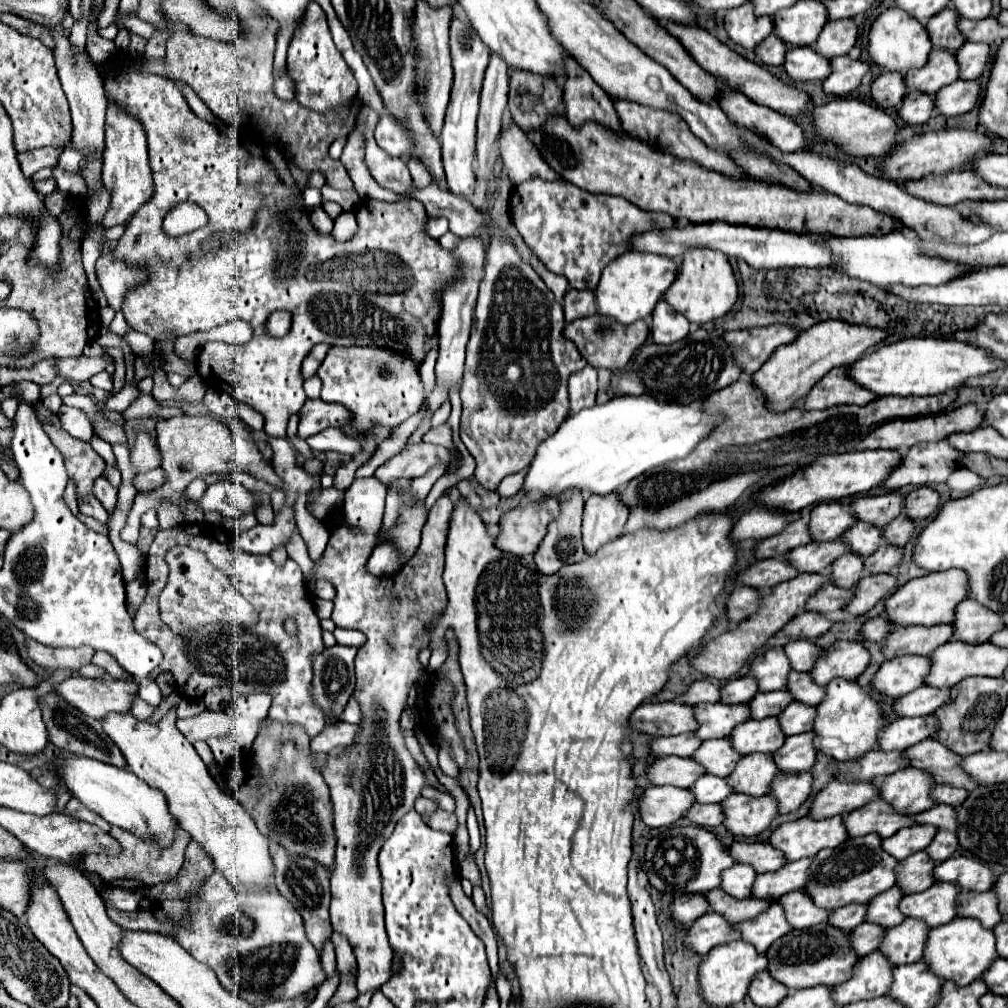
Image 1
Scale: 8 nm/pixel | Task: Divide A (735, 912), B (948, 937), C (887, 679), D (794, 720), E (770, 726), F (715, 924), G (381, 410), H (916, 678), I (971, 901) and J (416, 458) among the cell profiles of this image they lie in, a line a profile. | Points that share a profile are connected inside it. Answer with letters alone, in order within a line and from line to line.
A
B
C H
D
E
F
G
I
J

